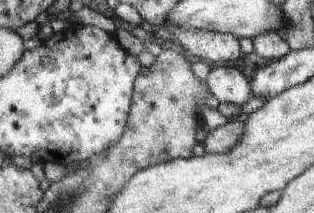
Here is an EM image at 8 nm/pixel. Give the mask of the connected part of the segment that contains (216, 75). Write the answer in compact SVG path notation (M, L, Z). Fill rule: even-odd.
M233 67L211 68L204 81L207 91L219 101L243 105L251 96L250 85L241 72Z

